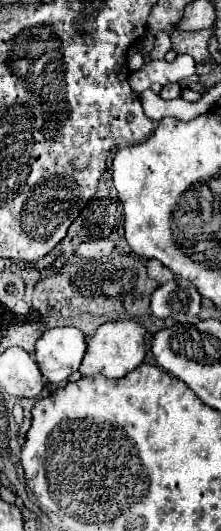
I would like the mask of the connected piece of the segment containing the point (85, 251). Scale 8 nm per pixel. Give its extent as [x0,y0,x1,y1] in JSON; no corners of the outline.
[77,240,115,258]

